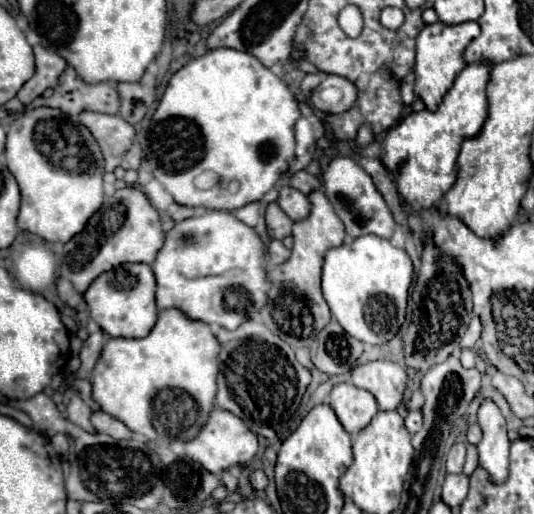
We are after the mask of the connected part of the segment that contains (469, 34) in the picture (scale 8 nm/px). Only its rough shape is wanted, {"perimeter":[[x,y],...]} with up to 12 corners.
{"perimeter":[[436,22],[416,40],[414,92],[434,112],[466,66],[476,22]]}

